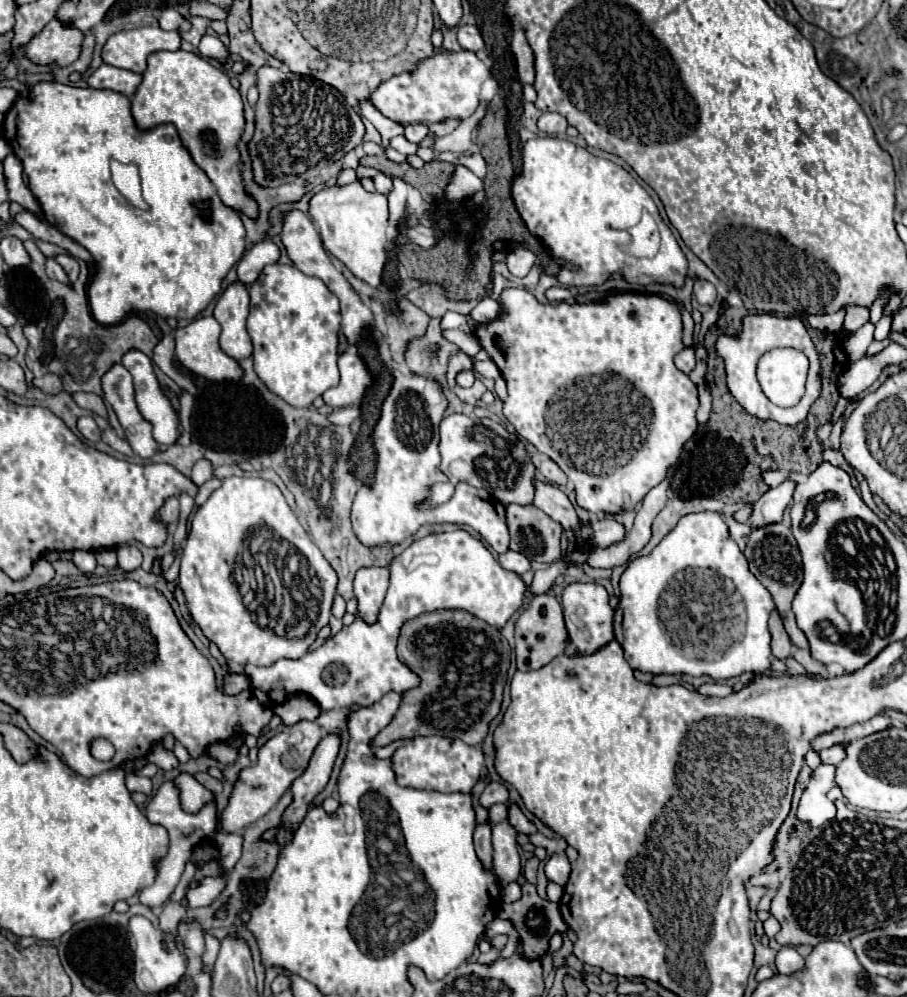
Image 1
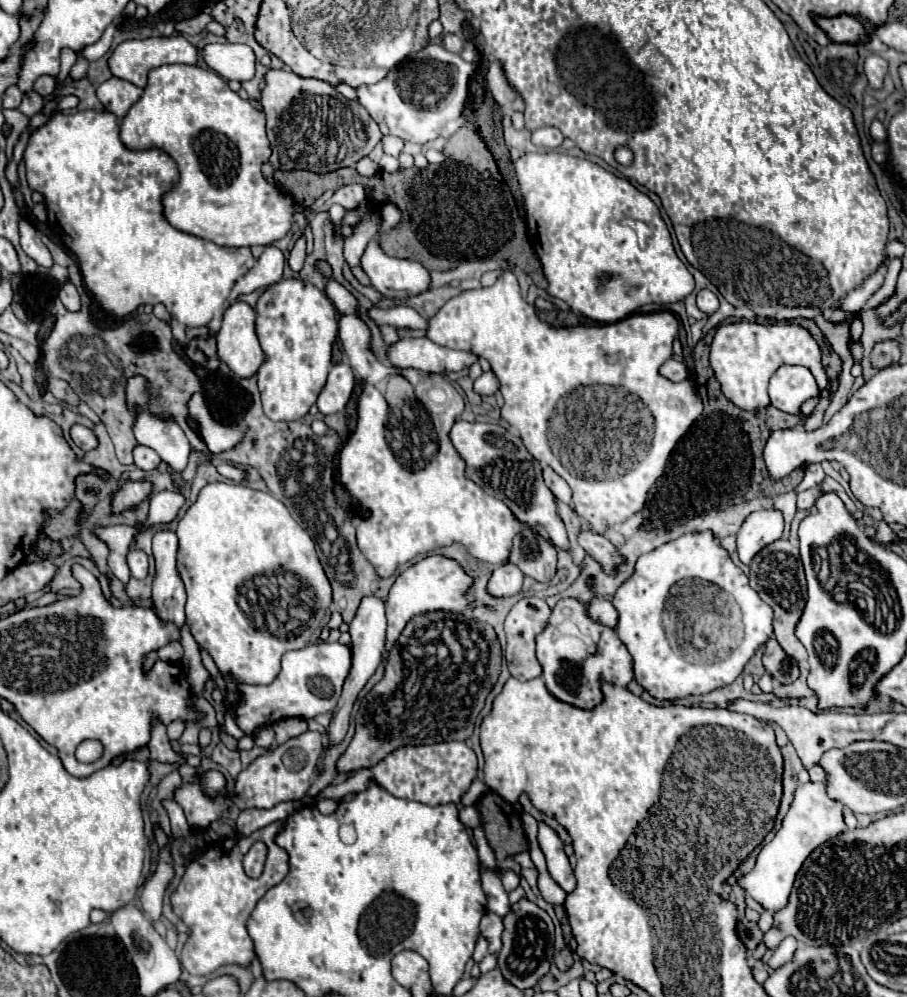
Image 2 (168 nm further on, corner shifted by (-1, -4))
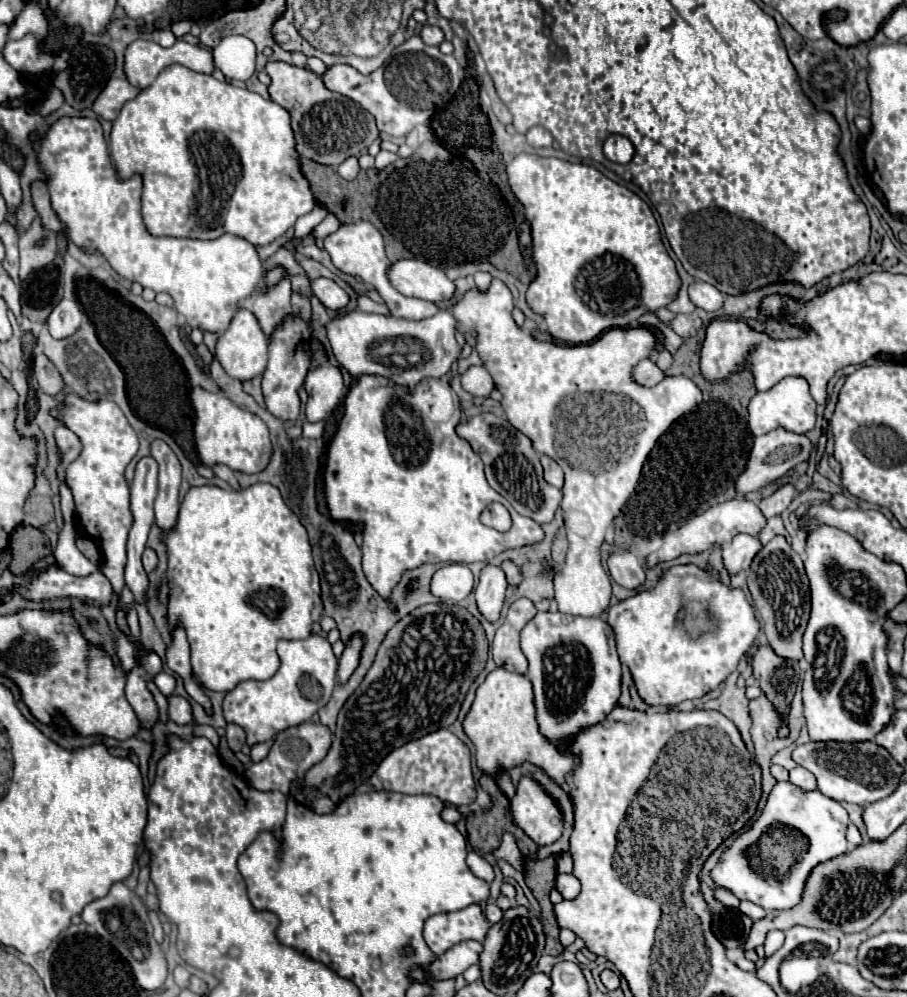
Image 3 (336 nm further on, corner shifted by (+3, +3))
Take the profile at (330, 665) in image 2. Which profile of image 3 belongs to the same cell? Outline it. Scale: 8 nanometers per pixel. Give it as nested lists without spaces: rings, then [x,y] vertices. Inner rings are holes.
[[[310,634],[306,640],[280,640],[278,654],[282,664],[272,678],[262,682],[246,680],[224,698],[224,718],[246,732],[248,746],[266,742],[284,728],[310,720],[312,714],[328,704],[336,684],[338,660],[326,638]]]

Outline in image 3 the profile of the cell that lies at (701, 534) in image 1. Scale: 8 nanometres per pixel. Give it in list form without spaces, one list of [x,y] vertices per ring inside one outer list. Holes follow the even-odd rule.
[[[674,566],[664,574],[654,590],[636,592],[628,600],[610,606],[608,624],[616,636],[620,662],[630,668],[638,696],[648,706],[674,706],[712,692],[736,670],[740,658],[750,650],[760,632],[754,608],[746,600],[744,592],[724,586],[716,572],[696,566]]]

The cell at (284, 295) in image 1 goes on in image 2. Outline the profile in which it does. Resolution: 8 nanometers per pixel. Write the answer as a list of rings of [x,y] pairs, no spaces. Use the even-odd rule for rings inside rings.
[[[300,277],[280,279],[278,283],[266,287],[266,291],[260,295],[256,303],[256,335],[266,355],[266,361],[260,365],[256,377],[258,389],[262,393],[264,413],[272,421],[302,419],[308,413],[308,409],[316,403],[332,367],[332,343],[336,339],[336,333],[338,323],[332,301],[324,295],[324,291],[316,289],[312,283],[302,281]]]

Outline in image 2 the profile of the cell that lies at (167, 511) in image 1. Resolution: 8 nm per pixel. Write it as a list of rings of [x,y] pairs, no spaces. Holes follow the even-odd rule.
[[[160,491],[150,499],[150,513],[146,517],[146,521],[142,523],[140,529],[134,529],[136,533],[142,533],[154,525],[168,525],[170,521],[174,521],[178,517],[180,507],[184,505],[184,495],[176,493],[176,491]]]

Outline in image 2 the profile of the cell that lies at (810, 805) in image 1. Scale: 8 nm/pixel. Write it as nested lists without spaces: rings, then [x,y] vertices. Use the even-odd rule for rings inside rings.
[[[810,781],[806,785],[800,785],[796,789],[796,795],[794,795],[794,801],[790,805],[790,811],[788,811],[788,815],[786,815],[786,819],[782,823],[782,829],[758,853],[754,871],[740,879],[740,885],[746,889],[746,893],[750,897],[754,897],[760,905],[764,905],[770,913],[782,909],[788,903],[790,889],[794,885],[796,873],[798,873],[800,865],[804,863],[804,859],[816,847],[820,847],[824,841],[828,841],[834,835],[844,831],[842,813],[844,813],[844,805],[828,797],[824,783]]]

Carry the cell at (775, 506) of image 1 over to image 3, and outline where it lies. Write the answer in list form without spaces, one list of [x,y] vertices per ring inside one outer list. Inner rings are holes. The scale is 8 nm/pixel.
[[[738,534],[730,544],[722,548],[722,562],[730,576],[736,576],[740,570],[748,570],[750,562],[762,548],[760,540],[750,534]]]

